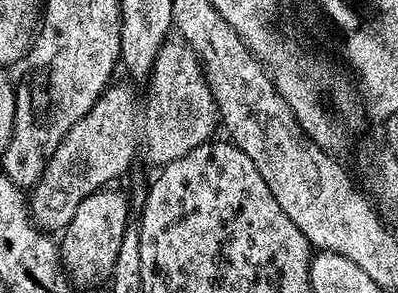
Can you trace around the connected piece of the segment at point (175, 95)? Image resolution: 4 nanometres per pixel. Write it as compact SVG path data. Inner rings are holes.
M167 38L165 45L160 49L145 84L146 100L142 103L142 111L138 108L138 99L134 96L133 89L117 83L107 87L88 114L76 121L72 129L68 129L64 141L60 141L56 153L52 153L52 157L46 162L40 181L29 192L30 214L34 222L47 233L61 232L68 225L68 221L72 221L72 213L76 213L84 197L88 197L93 191L103 190L107 185L113 184L110 183L113 179L120 178L129 169L141 143L143 153L152 162L165 165L184 157L184 153L192 153L192 149L196 149L200 144L211 142L213 135L210 134L216 129L219 130L217 101L213 99L202 63L197 53L181 38Z

